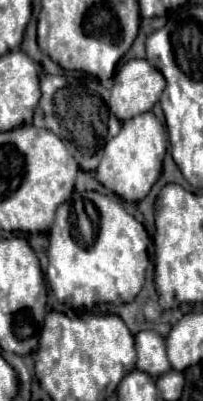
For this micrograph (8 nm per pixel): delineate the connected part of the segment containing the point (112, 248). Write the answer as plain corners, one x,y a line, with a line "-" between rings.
91,192
89,199
99,213
99,229
91,247
81,245
73,237
73,223
69,221
71,203
63,203
57,209
55,223
48,231
49,269
47,283
55,297
69,307
93,307
95,303
129,303
141,291
149,266
149,235
145,227
135,221
125,209
123,201
115,195

